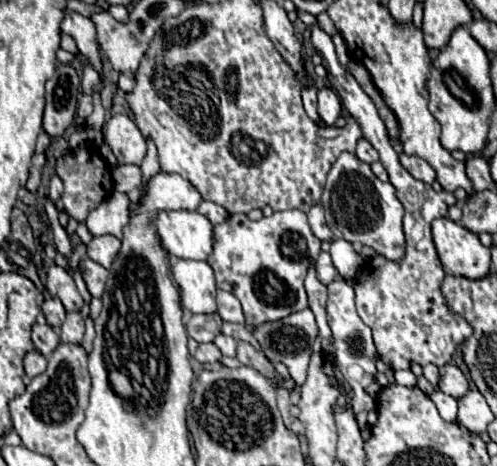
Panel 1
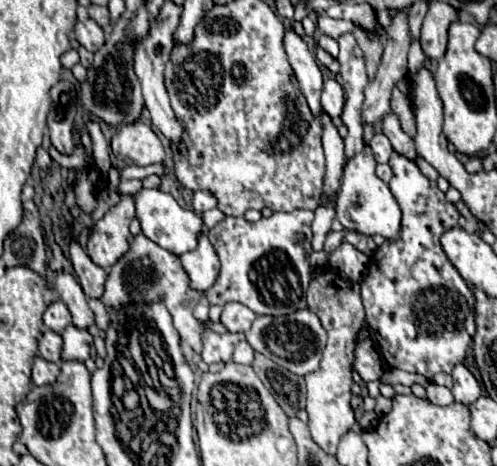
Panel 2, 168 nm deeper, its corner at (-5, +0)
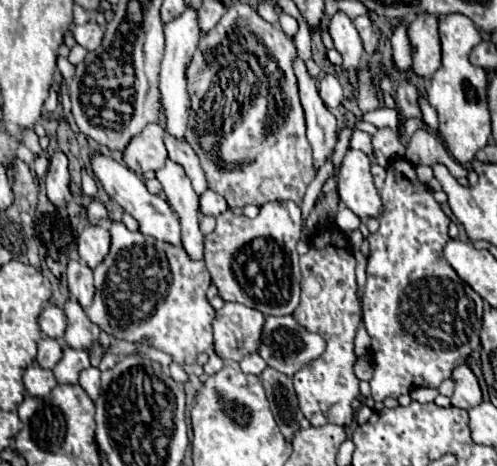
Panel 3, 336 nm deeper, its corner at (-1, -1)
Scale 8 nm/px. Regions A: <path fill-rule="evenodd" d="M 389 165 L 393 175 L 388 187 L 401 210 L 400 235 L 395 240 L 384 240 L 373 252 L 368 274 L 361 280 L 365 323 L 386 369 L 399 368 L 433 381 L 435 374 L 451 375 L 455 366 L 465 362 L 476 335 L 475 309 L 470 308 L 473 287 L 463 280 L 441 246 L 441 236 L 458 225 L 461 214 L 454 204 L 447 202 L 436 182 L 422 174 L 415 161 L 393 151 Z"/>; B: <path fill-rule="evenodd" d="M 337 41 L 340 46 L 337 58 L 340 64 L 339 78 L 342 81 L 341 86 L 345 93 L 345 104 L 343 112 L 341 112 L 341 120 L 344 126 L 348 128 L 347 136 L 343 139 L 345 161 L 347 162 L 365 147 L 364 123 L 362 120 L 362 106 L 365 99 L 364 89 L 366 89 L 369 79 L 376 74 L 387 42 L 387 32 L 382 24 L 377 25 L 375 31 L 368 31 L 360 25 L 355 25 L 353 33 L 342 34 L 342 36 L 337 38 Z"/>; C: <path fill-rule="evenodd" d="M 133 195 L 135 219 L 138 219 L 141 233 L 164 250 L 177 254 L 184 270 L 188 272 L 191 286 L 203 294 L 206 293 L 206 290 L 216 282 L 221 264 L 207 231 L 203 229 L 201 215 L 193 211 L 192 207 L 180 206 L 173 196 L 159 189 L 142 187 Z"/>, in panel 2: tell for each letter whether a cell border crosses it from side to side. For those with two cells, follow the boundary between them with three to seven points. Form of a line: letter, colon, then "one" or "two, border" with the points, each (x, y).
A: one
B: two, border (353, 32), (353, 36), (363, 53), (366, 75), (369, 78)
C: two, border (203, 230), (196, 236), (196, 245), (179, 257)

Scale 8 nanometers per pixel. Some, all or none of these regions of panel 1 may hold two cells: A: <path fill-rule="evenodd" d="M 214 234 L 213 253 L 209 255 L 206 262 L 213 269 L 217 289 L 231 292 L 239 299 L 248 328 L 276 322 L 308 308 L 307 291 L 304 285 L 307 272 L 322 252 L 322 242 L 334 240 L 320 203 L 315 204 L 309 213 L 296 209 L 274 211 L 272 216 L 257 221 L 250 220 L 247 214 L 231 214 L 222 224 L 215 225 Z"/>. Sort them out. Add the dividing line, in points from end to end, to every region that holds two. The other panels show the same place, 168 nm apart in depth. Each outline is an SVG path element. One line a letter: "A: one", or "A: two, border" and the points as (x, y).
A: two, border (307, 213), (308, 226), (321, 242)

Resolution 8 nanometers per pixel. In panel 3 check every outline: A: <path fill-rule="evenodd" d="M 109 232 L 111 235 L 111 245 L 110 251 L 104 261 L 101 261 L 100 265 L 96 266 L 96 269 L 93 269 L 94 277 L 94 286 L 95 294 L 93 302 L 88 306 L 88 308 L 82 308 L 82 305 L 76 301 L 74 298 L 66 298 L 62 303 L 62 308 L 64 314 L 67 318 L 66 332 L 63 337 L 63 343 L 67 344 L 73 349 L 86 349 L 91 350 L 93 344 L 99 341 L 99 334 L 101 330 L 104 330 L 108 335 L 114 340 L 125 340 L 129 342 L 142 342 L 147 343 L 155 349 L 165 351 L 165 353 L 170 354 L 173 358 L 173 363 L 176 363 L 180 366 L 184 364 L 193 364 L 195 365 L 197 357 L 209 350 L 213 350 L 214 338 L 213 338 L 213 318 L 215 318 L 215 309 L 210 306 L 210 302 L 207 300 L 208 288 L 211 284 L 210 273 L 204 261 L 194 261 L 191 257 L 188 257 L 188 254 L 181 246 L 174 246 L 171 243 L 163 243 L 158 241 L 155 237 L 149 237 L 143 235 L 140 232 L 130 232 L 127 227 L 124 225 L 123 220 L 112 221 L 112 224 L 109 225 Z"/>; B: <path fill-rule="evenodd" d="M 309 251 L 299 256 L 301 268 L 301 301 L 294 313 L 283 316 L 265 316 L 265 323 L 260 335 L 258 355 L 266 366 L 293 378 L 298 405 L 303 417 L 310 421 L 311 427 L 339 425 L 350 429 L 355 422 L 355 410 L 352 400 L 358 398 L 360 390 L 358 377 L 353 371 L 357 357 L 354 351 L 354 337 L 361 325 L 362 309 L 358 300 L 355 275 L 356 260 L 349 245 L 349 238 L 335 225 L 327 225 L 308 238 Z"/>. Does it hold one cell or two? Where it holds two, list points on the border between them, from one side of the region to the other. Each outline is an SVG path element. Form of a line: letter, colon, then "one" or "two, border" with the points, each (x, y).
A: two, border (85, 308), (85, 314), (101, 329)
B: two, border (290, 314), (309, 331), (317, 332), (325, 344), (325, 349), (293, 377)

